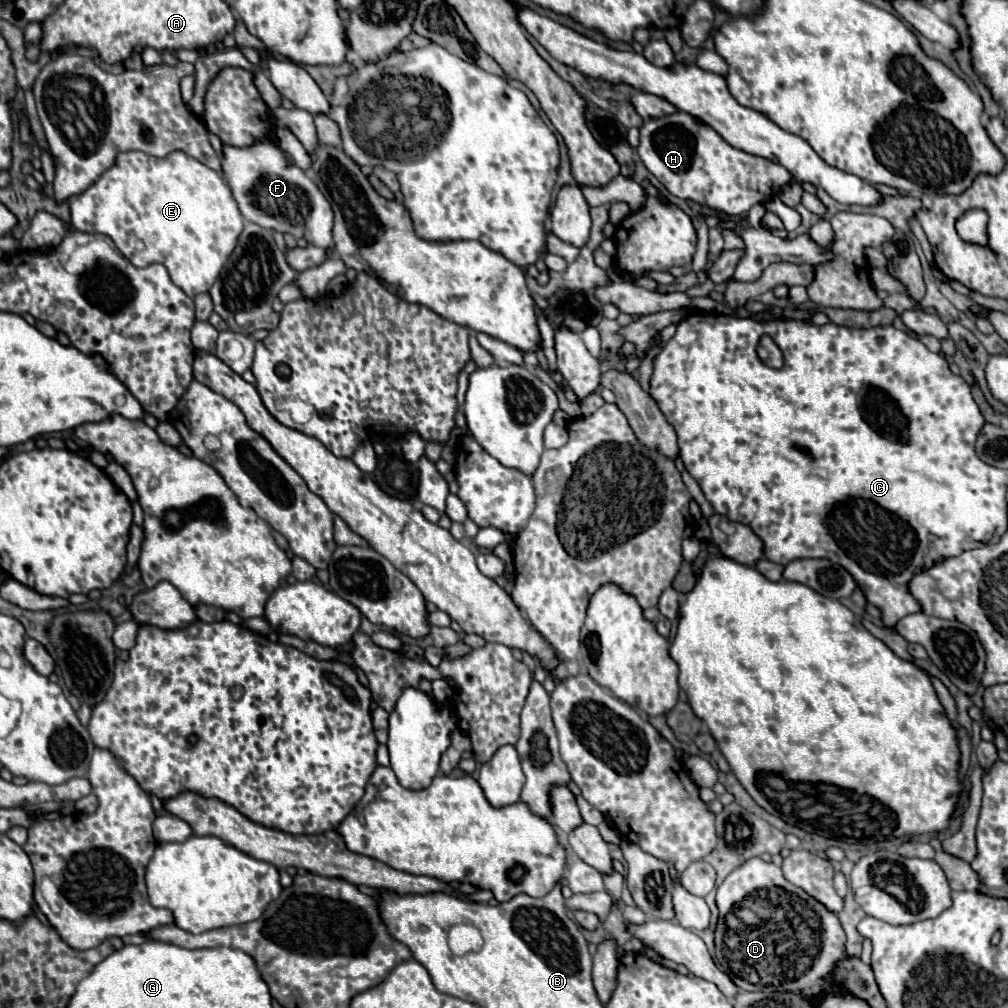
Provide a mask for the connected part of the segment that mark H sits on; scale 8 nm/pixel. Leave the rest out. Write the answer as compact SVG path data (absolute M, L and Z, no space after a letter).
M688 112L646 120L640 128L638 154L670 194L708 206L724 216L746 214L754 204L778 196L782 186L792 180L780 164L732 148L716 130Z

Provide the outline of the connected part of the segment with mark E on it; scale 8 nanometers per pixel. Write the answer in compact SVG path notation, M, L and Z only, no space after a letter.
M122 152L116 164L106 170L96 184L68 202L72 210L72 226L76 230L110 236L116 248L138 268L154 262L164 264L172 282L190 298L212 288L238 242L244 222L226 180L184 152L172 152L162 160L152 158L146 152Z

